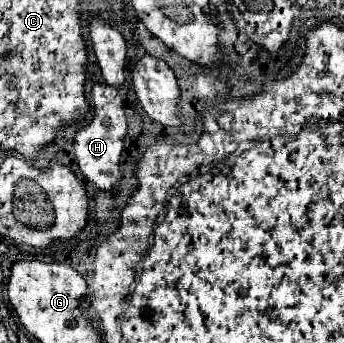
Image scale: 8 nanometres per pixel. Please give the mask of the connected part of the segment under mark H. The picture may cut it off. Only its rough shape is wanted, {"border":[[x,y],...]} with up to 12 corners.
{"border":[[94,85],[96,117],[74,155],[100,191],[122,179],[126,115],[116,87]]}

